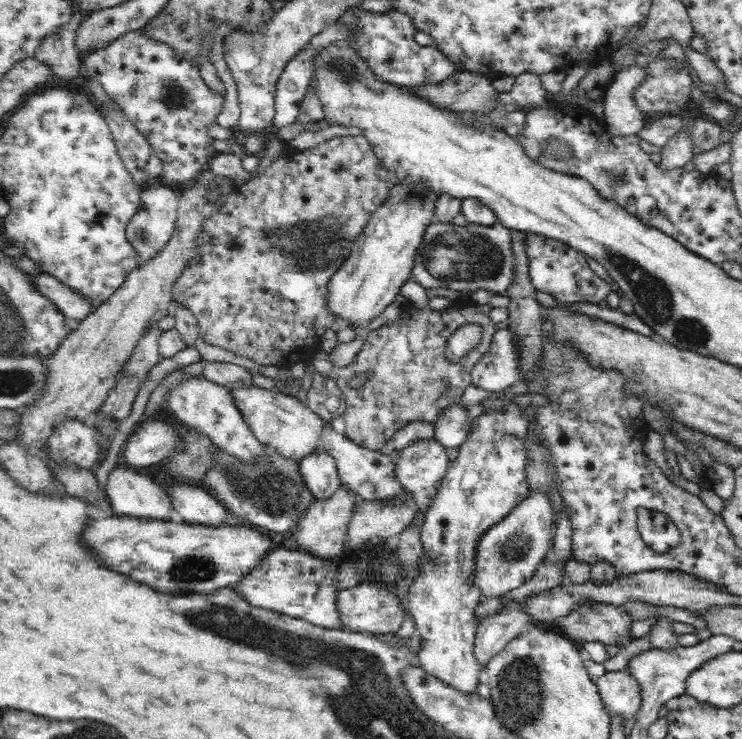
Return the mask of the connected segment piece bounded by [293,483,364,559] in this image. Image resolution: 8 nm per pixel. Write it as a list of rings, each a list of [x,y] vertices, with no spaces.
[[[342,483],[332,496],[316,500],[308,509],[302,521],[299,522],[299,528],[294,530],[293,535],[297,541],[298,548],[306,549],[312,554],[325,559],[338,556],[346,546],[344,536],[349,534],[349,524],[354,516],[358,499],[361,501],[364,498],[361,498],[353,488]]]

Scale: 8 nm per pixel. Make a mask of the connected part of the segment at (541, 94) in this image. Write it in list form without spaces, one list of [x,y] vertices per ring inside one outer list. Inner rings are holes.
[[[526,70],[515,78],[509,94],[515,106],[526,106],[526,104],[541,106],[550,96],[550,93],[543,87],[541,75],[531,70]]]

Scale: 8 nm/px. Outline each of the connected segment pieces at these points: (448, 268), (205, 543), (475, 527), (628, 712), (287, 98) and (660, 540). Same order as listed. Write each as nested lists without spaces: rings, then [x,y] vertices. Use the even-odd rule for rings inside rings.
[[[435,218],[427,228],[423,244],[417,250],[413,276],[426,288],[443,286],[450,290],[460,291],[465,295],[469,295],[475,290],[487,290],[490,294],[506,295],[514,271],[509,229],[508,226],[503,227],[499,222],[488,225],[468,221],[466,226],[458,226],[452,221],[448,224],[440,223]]]
[[[111,515],[104,519],[91,522],[87,530],[87,542],[96,546],[100,554],[104,554],[104,562],[112,566],[112,570],[120,570],[138,582],[148,582],[158,590],[184,592],[208,592],[222,586],[238,588],[243,578],[248,577],[270,557],[274,542],[268,534],[254,530],[246,524],[236,521],[220,523],[190,523],[186,521],[173,522],[170,519],[154,519],[124,515]]]
[[[505,400],[506,411],[489,411],[479,416],[470,438],[458,449],[458,456],[450,462],[446,474],[438,484],[431,500],[421,530],[422,556],[419,571],[409,588],[410,609],[416,619],[417,634],[428,640],[428,646],[419,654],[420,667],[433,678],[444,682],[461,696],[475,696],[479,689],[480,673],[485,666],[475,655],[474,612],[481,597],[480,587],[475,583],[477,556],[483,536],[496,526],[522,498],[528,495],[525,472],[525,448],[522,436],[526,421],[519,405]]]
[[[628,670],[606,672],[595,684],[609,710],[620,713],[625,720],[636,716],[641,709],[643,686]]]
[[[306,46],[306,49],[287,64],[285,71],[279,78],[275,92],[275,118],[273,119],[275,129],[282,126],[288,127],[297,120],[300,103],[304,100],[306,92],[308,92],[308,82],[312,77],[312,64],[304,61],[304,58],[308,58],[310,51]]]
[[[640,508],[638,517],[640,534],[656,550],[669,550],[680,542],[676,525],[668,518],[666,513]]]

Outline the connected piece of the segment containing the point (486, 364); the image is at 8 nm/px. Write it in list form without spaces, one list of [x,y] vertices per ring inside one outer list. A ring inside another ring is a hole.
[[[508,329],[497,330],[488,350],[471,370],[471,383],[490,391],[503,391],[518,382],[515,354]]]

